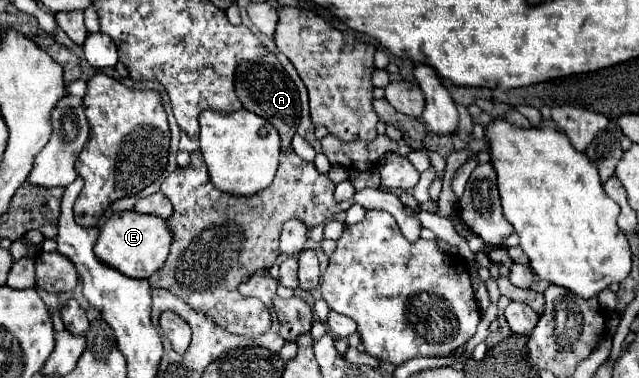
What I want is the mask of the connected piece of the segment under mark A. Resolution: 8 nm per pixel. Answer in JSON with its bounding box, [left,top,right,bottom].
[235,52,311,149]

